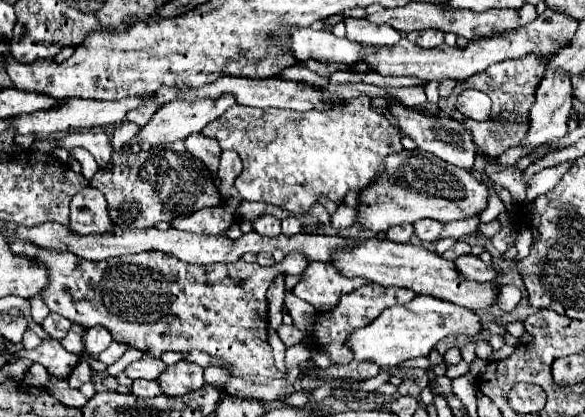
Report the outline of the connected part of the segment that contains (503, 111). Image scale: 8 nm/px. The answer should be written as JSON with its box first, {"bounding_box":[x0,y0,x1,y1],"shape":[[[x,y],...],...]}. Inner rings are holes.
{"bounding_box":[459,55,545,155],"shape":[[[529,55],[527,59],[511,59],[511,61],[501,61],[497,65],[487,67],[483,73],[471,75],[469,79],[461,81],[459,87],[473,87],[483,93],[487,93],[493,101],[493,115],[487,121],[465,121],[467,131],[471,131],[477,149],[481,149],[485,155],[501,155],[509,147],[517,147],[519,139],[523,139],[527,131],[527,111],[531,103],[535,101],[535,87],[543,79],[545,69],[535,59],[535,55]]]}

